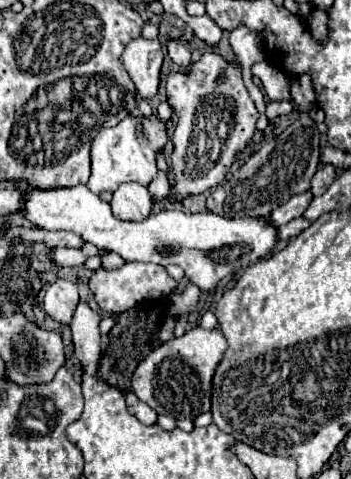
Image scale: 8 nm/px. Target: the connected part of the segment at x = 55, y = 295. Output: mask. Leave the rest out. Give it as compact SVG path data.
M57 279L53 285L47 287L45 299L43 299L45 313L57 321L57 323L71 323L75 307L79 303L79 291L73 281Z

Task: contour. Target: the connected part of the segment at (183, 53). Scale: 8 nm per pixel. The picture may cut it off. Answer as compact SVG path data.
M169 39L169 41L167 41L167 53L169 53L169 57L171 57L177 65L181 65L183 69L187 69L187 67L191 65L191 53L189 53L189 49L187 49L183 43L179 43L179 41L175 41L175 39Z

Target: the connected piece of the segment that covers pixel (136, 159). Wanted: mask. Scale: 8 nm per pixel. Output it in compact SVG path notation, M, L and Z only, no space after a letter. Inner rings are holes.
M127 115L115 127L101 129L101 133L93 139L91 145L91 177L87 187L99 195L103 191L115 191L121 183L127 181L149 185L157 177L155 155L157 151L163 151L167 139L169 137L167 137L165 121L159 119L157 115L147 115L147 117ZM143 125L145 125L145 133L143 133Z

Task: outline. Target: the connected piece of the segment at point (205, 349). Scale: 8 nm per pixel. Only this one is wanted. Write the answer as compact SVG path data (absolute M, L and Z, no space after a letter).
M197 325L191 331L185 331L185 335L173 337L171 345L167 341L153 349L137 365L131 379L131 389L159 415L171 415L173 419L195 419L211 407L211 379L225 349L227 341L219 329L205 331Z

